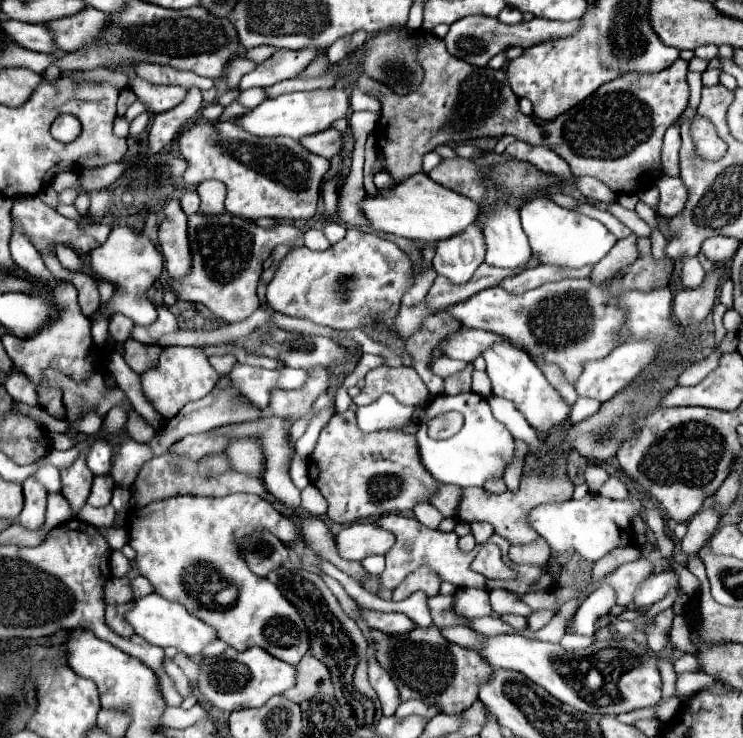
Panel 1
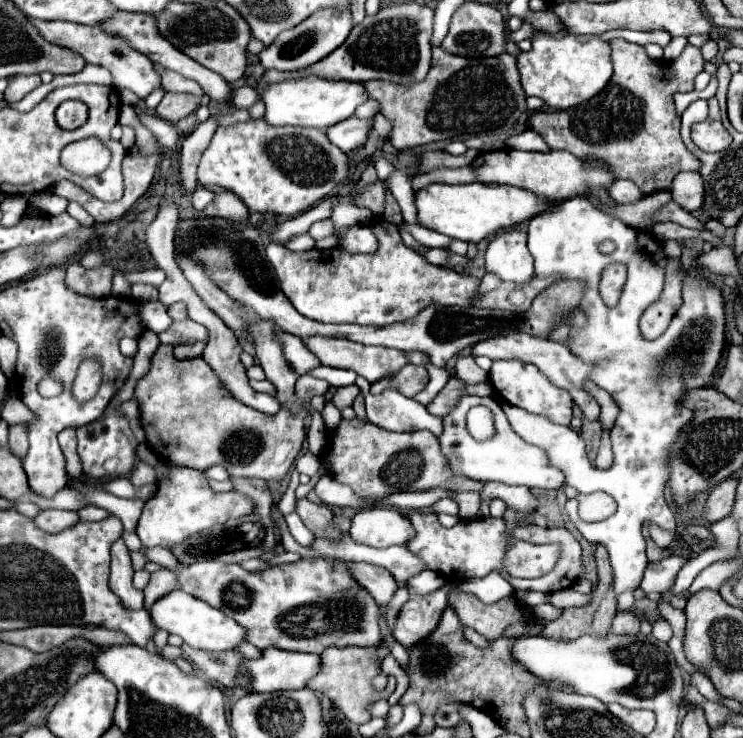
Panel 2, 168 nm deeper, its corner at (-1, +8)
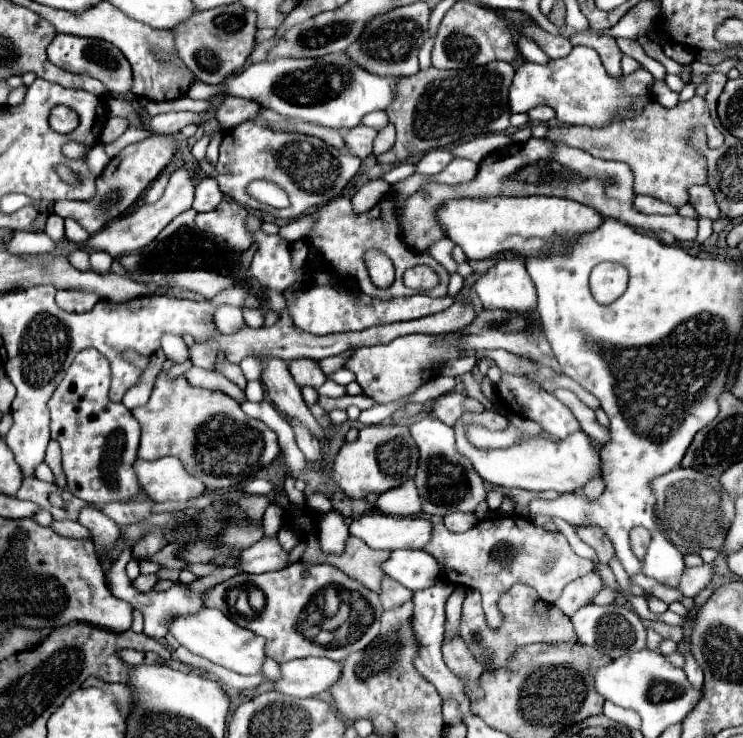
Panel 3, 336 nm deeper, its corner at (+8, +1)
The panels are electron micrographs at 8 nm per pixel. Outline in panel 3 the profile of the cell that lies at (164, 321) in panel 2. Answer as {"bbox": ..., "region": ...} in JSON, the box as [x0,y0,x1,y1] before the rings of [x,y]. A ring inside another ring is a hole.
{"bbox":[160,333,190,363],"region":[[[164,333],[162,339],[160,339],[160,345],[162,345],[162,351],[166,353],[166,357],[176,361],[176,363],[182,363],[182,361],[190,359],[188,357],[188,347],[186,347],[186,343],[178,335]]]}

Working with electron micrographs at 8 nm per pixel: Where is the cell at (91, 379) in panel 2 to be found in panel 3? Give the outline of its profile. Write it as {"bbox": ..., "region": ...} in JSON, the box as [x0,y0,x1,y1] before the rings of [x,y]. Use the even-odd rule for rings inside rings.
{"bbox":[48,349,140,503],"region":[[[96,349],[80,351],[70,365],[64,381],[48,401],[52,417],[52,439],[60,443],[62,467],[68,479],[68,491],[86,503],[130,501],[140,493],[132,463],[136,459],[140,425],[130,409],[108,399],[110,363]]]}

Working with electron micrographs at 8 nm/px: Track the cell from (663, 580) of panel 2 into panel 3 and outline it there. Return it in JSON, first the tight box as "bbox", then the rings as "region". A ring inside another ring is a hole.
{"bbox":[674,563,714,597],"region":[[[706,563],[700,567],[686,567],[678,587],[674,587],[674,589],[678,589],[684,597],[694,597],[700,593],[700,589],[704,589],[710,583],[712,573],[714,573],[714,567],[706,565]]]}

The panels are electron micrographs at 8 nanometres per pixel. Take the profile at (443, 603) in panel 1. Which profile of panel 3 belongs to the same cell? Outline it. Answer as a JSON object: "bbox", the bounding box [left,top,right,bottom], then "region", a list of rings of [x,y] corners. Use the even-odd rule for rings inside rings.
{"bbox":[460,585,578,669],"region":[[[514,585],[510,587],[502,597],[500,597],[500,611],[502,611],[502,627],[492,629],[486,623],[482,605],[480,605],[480,593],[478,591],[468,591],[464,605],[462,605],[462,617],[460,617],[460,635],[466,641],[468,649],[472,655],[482,663],[484,669],[492,667],[502,667],[504,661],[508,661],[508,655],[516,651],[520,645],[528,643],[552,643],[552,641],[578,641],[576,633],[572,631],[572,623],[568,617],[554,605],[542,601],[536,591],[528,585]]]}

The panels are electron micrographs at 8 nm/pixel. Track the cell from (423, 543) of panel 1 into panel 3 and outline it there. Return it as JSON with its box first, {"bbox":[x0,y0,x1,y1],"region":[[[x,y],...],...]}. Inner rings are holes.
{"bbox":[422,515,592,627],"region":[[[518,515],[492,517],[486,521],[478,521],[478,525],[470,527],[464,533],[452,533],[444,527],[444,523],[436,521],[432,525],[430,543],[422,551],[428,551],[430,555],[434,555],[440,567],[440,577],[444,581],[480,591],[482,607],[486,613],[490,613],[488,617],[490,627],[500,625],[500,613],[498,613],[496,601],[510,585],[514,583],[530,585],[536,589],[540,599],[554,603],[570,581],[584,577],[586,573],[592,571],[592,561],[578,557],[570,549],[562,533],[552,533],[542,527],[536,527],[528,519]],[[550,553],[556,555],[556,561],[552,569],[544,573],[542,565],[546,563],[546,557]]]}

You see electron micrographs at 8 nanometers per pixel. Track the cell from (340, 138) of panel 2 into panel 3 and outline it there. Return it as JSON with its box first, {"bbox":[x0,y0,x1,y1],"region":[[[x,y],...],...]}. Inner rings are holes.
{"bbox":[342,125,378,159],"region":[[[358,125],[358,127],[344,131],[342,137],[346,143],[346,153],[352,153],[360,159],[368,157],[372,153],[372,141],[374,141],[376,133],[378,131],[374,127],[364,127],[364,125]]]}

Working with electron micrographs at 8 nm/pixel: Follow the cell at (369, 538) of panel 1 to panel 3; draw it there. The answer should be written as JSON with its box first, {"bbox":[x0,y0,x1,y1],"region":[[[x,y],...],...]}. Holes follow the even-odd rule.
{"bbox":[350,511,432,549],"region":[[[378,511],[366,513],[350,523],[350,535],[362,539],[370,549],[422,549],[428,543],[432,523],[422,517],[392,517]]]}

